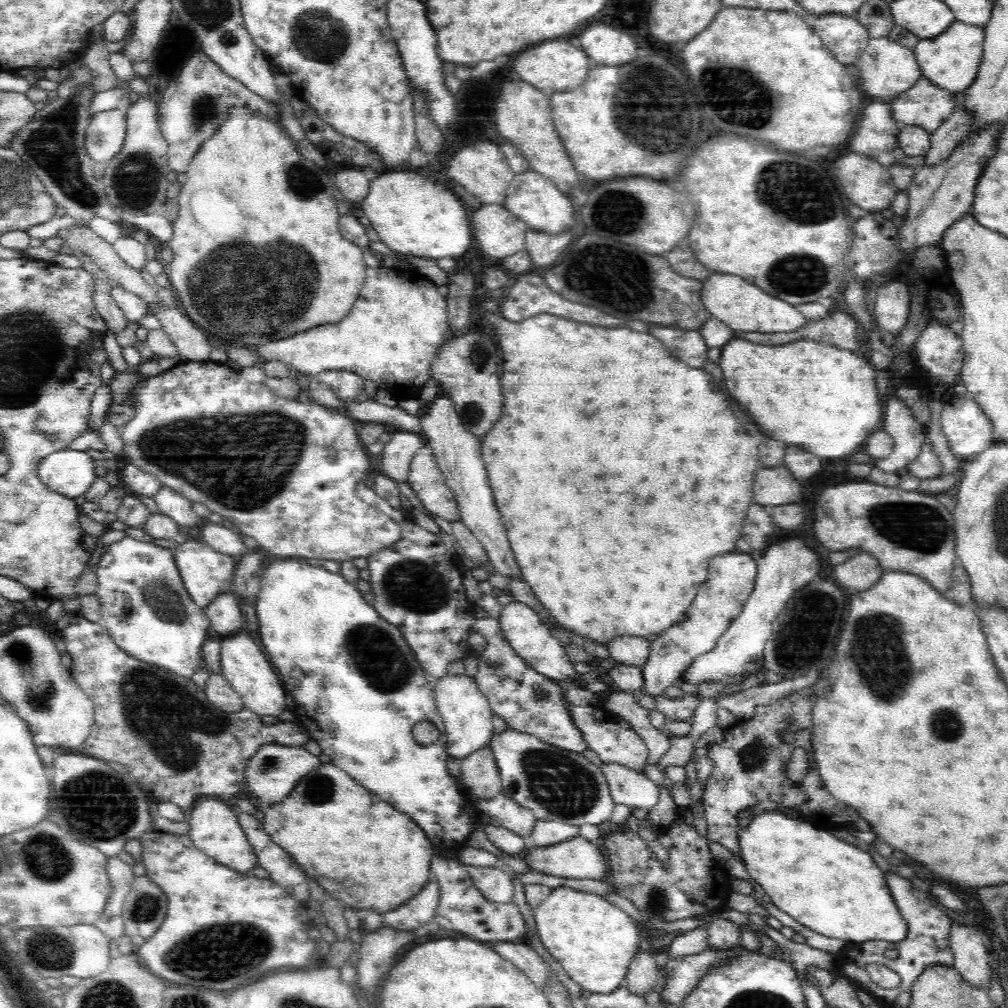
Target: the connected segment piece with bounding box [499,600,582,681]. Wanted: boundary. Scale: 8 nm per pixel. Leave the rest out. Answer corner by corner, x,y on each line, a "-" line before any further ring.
516,600
504,605
499,616
499,623
510,646
530,668
534,668
536,672
552,680
581,679
582,675
575,672
573,663
568,659
564,647
550,633
546,622
542,621
540,615
531,606

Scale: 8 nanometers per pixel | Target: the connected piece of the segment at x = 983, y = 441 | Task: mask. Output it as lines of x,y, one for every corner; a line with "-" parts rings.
970,395
946,399
941,417
949,450
963,462
976,458
996,442
990,417

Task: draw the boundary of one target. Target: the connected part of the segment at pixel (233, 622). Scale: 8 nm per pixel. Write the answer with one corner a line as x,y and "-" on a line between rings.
233,592
215,596
214,600
204,607
211,628
220,634
231,636
246,626
244,613
238,605
239,601

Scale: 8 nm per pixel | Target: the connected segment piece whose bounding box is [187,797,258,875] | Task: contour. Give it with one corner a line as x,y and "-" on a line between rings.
206,797
198,801
191,808
187,820
189,823
189,831
187,834
192,839
196,848
216,859
216,862
232,867
232,869
246,875
248,874
248,870
258,865
257,856
243,828
240,826
238,815
236,814
222,799

